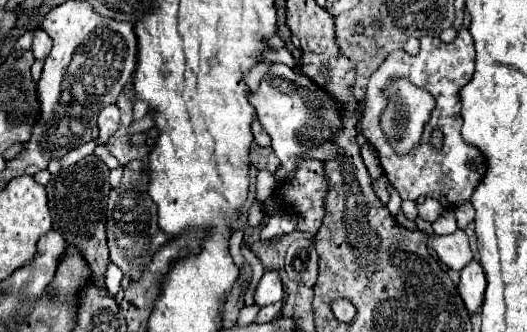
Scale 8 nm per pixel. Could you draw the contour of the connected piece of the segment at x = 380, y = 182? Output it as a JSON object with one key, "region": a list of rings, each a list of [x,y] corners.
{"region":[[[381,174],[377,180],[373,180],[371,182],[373,184],[373,190],[375,190],[375,194],[379,196],[379,200],[383,202],[383,204],[387,204],[389,202],[389,180],[385,178],[385,174]]]}

